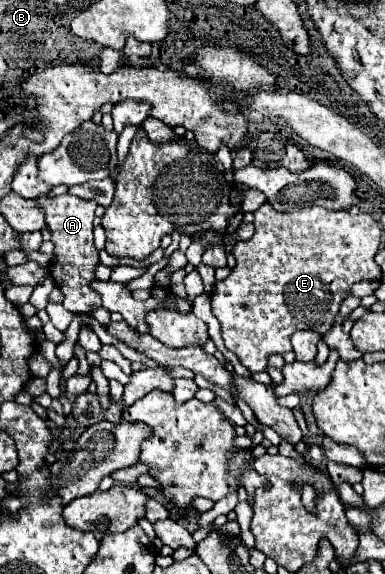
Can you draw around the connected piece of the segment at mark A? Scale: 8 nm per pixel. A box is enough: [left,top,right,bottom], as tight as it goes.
[39,194,101,314]

